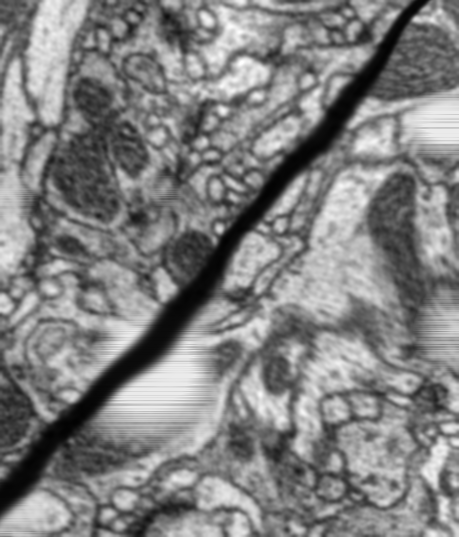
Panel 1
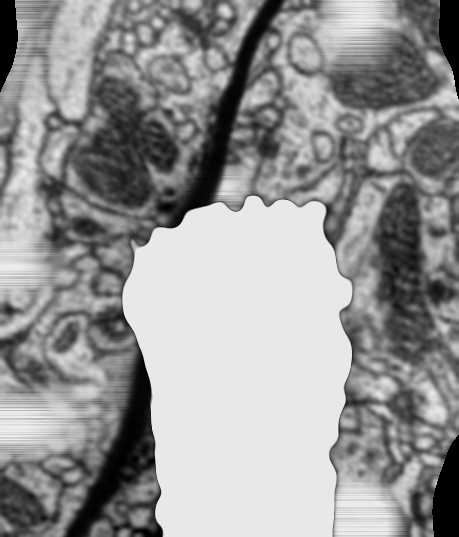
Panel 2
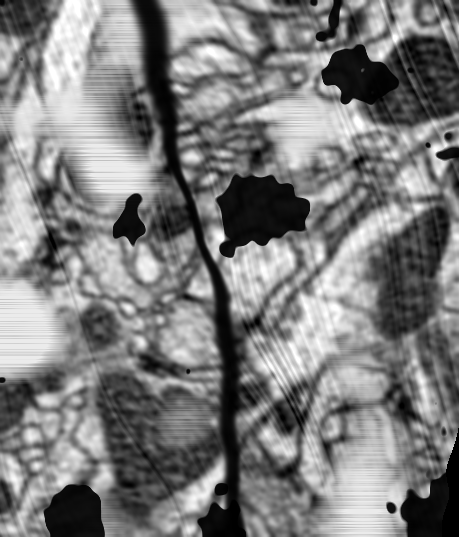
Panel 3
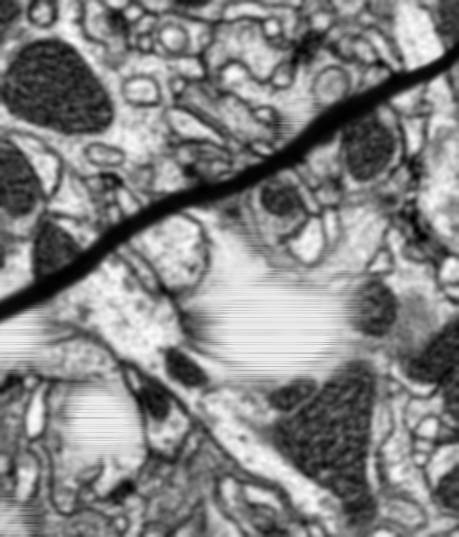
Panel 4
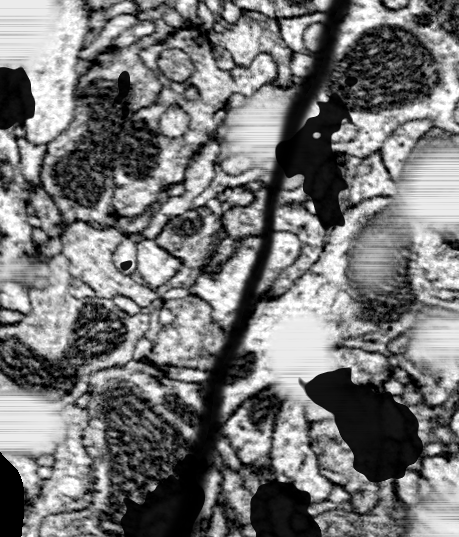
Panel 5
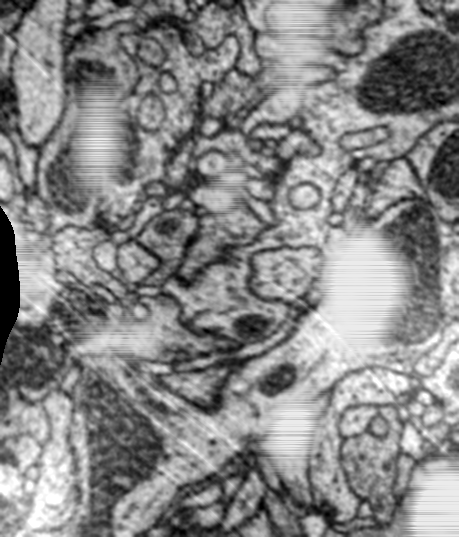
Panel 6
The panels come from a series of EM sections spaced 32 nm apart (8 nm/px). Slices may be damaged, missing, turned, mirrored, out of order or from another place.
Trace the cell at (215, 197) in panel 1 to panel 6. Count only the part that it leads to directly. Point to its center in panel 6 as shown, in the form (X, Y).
(213, 164)

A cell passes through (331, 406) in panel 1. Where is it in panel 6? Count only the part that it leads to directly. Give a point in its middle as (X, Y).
(354, 423)

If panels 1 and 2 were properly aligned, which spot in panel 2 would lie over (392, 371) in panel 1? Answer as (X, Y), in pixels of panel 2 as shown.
(370, 376)

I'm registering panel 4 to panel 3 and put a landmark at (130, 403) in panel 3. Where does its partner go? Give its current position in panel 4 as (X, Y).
(348, 392)

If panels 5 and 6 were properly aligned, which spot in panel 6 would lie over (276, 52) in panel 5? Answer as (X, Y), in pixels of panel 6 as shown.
(241, 33)

